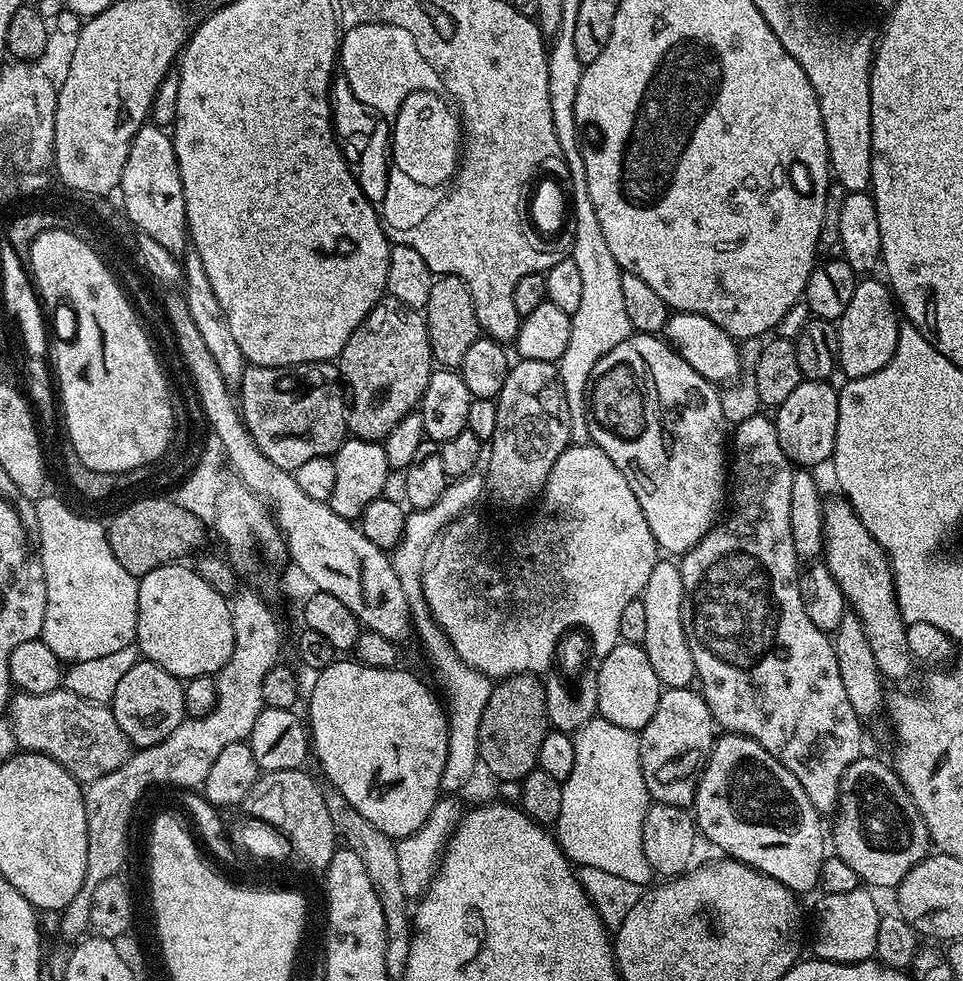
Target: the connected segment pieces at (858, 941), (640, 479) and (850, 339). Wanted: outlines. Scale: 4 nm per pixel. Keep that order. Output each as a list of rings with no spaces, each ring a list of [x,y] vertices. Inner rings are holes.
[[[859,886],[850,892],[824,894],[816,908],[813,955],[819,960],[837,961],[839,964],[857,964],[871,959],[876,953],[878,926],[882,917],[875,896],[869,889]]]
[[[656,334],[627,336],[594,366],[590,387],[586,393],[586,412],[590,417],[588,421],[589,441],[597,444],[606,454],[606,458],[610,458],[610,462],[614,462],[614,466],[618,466],[618,470],[622,470],[622,478],[626,478],[626,482],[630,482],[630,490],[634,490],[634,498],[638,498],[638,506],[642,506],[642,514],[646,516],[646,526],[650,526],[650,534],[654,534],[657,549],[664,551],[665,548],[668,552],[676,552],[675,554],[690,551],[711,530],[721,515],[721,513],[719,514],[720,503],[723,500],[725,503],[726,500],[726,432],[724,436],[725,419],[720,395],[717,385],[702,378],[702,374],[698,374],[698,370],[694,370],[694,366],[690,366],[690,362],[683,360],[672,349],[672,345],[668,343],[667,339]]]
[[[864,278],[857,283],[850,298],[850,306],[846,306],[846,310],[840,315],[836,324],[838,338],[836,359],[839,371],[841,373],[844,371],[848,380],[857,380],[882,370],[882,366],[890,362],[898,342],[901,321],[896,320],[898,308],[894,303],[894,297],[883,279],[868,279],[872,278]]]

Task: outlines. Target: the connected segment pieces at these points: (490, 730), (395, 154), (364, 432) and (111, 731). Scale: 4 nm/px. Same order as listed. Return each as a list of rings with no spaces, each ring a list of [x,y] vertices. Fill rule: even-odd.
[[[530,672],[521,676],[507,676],[505,680],[493,683],[490,702],[486,702],[486,710],[482,714],[482,726],[478,726],[480,764],[488,767],[489,774],[500,780],[519,782],[538,766],[538,750],[542,746],[542,738],[546,738],[549,731],[543,679]]]
[[[414,96],[406,102],[400,100],[396,112],[396,121],[390,124],[390,160],[400,160],[400,168],[416,180],[421,180],[425,190],[432,190],[439,184],[447,185],[455,177],[462,151],[462,125],[460,117],[450,107],[449,101],[443,104],[431,96]]]
[[[381,300],[353,330],[338,357],[338,376],[346,389],[349,433],[357,440],[383,441],[419,405],[433,371],[427,319],[402,302]]]
[[[57,690],[50,694],[17,691],[10,700],[10,719],[14,726],[14,738],[23,751],[54,758],[54,762],[61,764],[74,779],[81,782],[91,782],[118,770],[118,766],[125,764],[130,755],[128,739],[122,726],[118,726],[111,707],[95,704],[85,696],[67,690]]]

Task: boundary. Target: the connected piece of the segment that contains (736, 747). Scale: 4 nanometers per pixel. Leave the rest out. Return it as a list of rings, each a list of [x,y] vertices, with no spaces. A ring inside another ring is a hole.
[[[737,732],[721,737],[713,743],[700,781],[696,783],[694,819],[699,835],[703,839],[705,836],[714,847],[721,848],[725,857],[748,864],[763,876],[782,882],[782,886],[794,893],[803,894],[816,888],[826,857],[826,828],[820,825],[821,813],[817,812],[810,798],[806,798],[806,790],[802,790],[798,778],[794,778],[778,758],[762,750],[754,738],[740,736]]]

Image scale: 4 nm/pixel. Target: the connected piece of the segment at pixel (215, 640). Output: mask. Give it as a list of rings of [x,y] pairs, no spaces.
[[[180,562],[171,564],[161,564],[159,568],[150,570],[138,580],[138,618],[136,619],[136,638],[135,645],[140,649],[141,657],[145,660],[153,660],[158,666],[162,666],[162,670],[166,670],[172,676],[179,678],[181,681],[187,682],[196,676],[211,676],[219,673],[222,666],[226,666],[226,662],[230,658],[230,654],[234,650],[234,626],[232,625],[232,609],[229,601],[222,594],[218,594],[218,590],[214,590],[214,586],[210,586],[210,582],[206,582],[196,572],[195,567],[188,566]]]

